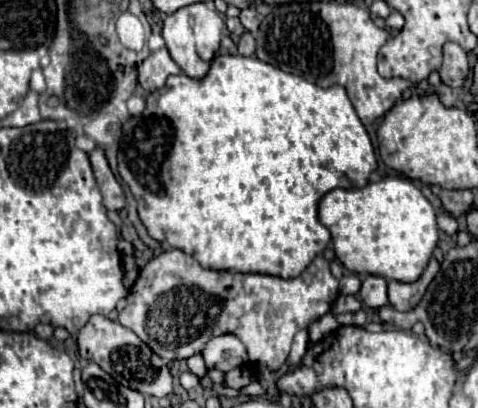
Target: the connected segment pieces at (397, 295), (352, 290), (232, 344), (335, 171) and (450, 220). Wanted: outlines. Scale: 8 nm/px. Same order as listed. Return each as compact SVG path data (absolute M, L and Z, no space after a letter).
M433 256L419 280L409 282L409 284L397 282L397 280L389 280L389 302L393 304L393 308L403 310L403 312L415 308L419 304L419 300L423 298L429 282L437 274L437 270L439 270L439 260Z
M345 274L339 282L339 292L341 294L359 294L359 288L361 288L361 280L357 274Z
M233 334L215 336L213 340L209 340L209 344L205 344L201 356L203 356L207 368L217 368L223 372L229 372L229 370L249 362L245 346Z
M217 54L211 60L211 68L205 78L193 80L185 74L169 76L163 90L157 90L147 96L147 106L139 116L129 116L123 122L123 138L117 154L117 170L123 182L129 186L131 194L137 200L137 214L147 228L147 234L157 242L169 242L171 248L179 248L185 254L193 256L203 268L213 270L229 270L229 272L255 272L255 274L271 274L281 278L299 276L311 260L325 250L331 240L329 230L317 218L317 204L323 194L333 188L363 188L367 184L369 174L377 168L377 158L369 134L361 120L357 118L345 88L331 86L319 88L305 78L287 74L271 64L261 62L255 56L221 56Z
M437 210L437 224L447 234L455 234L457 232L457 220L453 216L449 216L445 210Z

